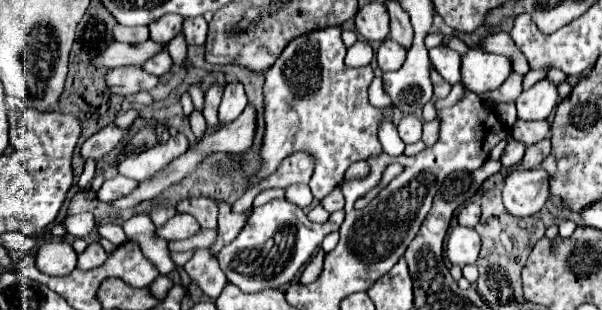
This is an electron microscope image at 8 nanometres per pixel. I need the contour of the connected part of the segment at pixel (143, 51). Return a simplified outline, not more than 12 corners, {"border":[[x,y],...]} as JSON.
{"border":[[153,40],[112,42],[88,64],[92,68],[140,66],[164,48]]}

